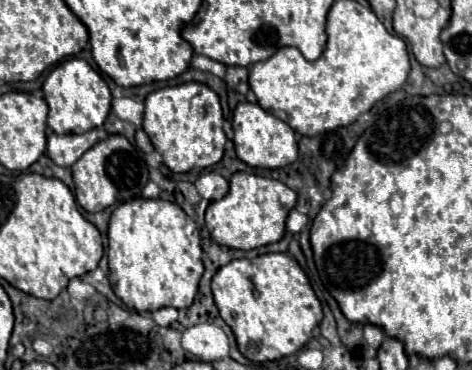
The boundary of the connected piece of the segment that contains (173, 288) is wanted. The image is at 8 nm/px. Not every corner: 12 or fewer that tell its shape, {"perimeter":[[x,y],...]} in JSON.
{"perimeter":[[135,198],[109,220],[109,282],[137,312],[193,304],[197,224]]}

